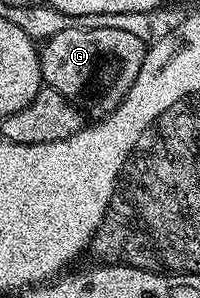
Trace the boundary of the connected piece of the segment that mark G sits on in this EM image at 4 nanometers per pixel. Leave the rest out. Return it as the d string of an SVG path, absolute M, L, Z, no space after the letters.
M73 26L45 39L40 50L42 80L79 107L98 114L94 116L109 116L122 103L136 76L140 76L140 64L144 64L147 49L143 38L132 36L132 32L120 32L120 28Z

